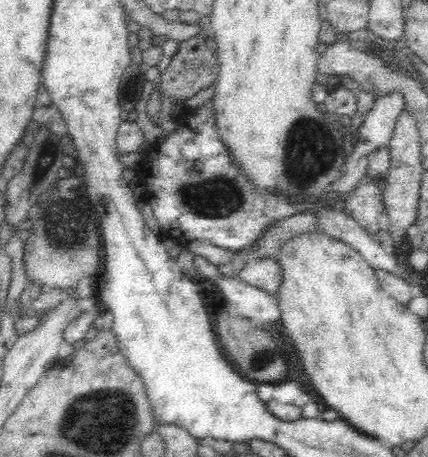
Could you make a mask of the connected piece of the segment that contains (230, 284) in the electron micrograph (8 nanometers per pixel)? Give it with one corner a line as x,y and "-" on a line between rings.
236,276
218,278
216,285
218,285
218,288
224,294
226,305
240,317
248,318
252,322
259,324
281,320
277,294
268,294
254,286
245,284
243,281
237,279

